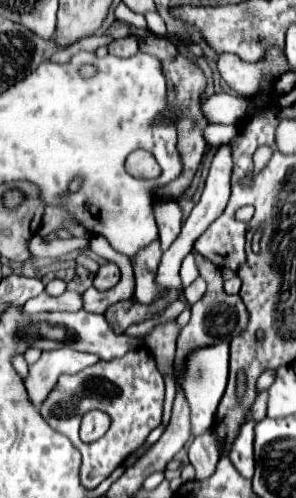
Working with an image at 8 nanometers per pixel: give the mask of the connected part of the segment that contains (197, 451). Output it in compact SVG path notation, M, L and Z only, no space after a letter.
M209 429L201 437L195 437L191 447L189 447L189 463L195 467L195 479L207 479L215 473L219 461L219 451L217 443L213 439L213 431Z

